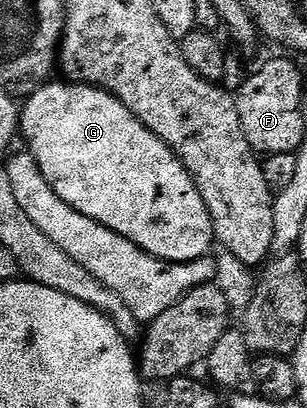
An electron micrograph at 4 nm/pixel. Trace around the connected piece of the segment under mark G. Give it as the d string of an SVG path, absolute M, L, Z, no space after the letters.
M48 81L31 95L26 96L19 116L22 142L23 139L27 142L26 150L37 161L37 165L41 169L45 181L49 181L53 193L57 193L57 197L61 197L61 201L65 201L65 205L73 205L73 209L77 209L77 213L85 213L85 217L93 217L93 221L105 225L105 229L113 229L113 233L121 233L121 237L133 241L133 245L145 249L145 253L158 259L164 259L170 263L188 263L208 254L212 250L210 247L213 247L215 237L211 228L209 209L205 209L205 201L201 201L201 193L197 189L193 177L189 177L185 165L171 152L169 145L165 145L165 141L158 139L149 129L145 129L145 125L141 125L141 121L137 121L137 117L133 117L133 113L129 113L129 109L125 109L125 105L121 105L121 101L117 101L117 97L113 97L108 91L102 91L100 87L90 87L87 83L55 82Z

